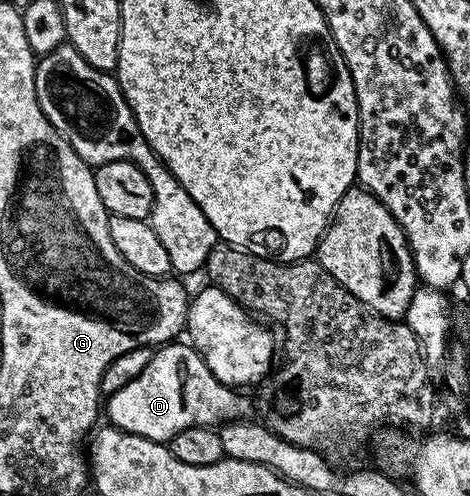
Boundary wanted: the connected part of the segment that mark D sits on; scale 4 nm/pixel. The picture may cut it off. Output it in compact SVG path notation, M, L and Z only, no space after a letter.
M169 342L157 347L138 378L126 382L122 390L110 393L106 412L108 408L107 423L111 427L163 444L171 442L182 430L194 426L210 428L253 415L250 397L239 396L235 387L214 378L191 343L180 343Z

